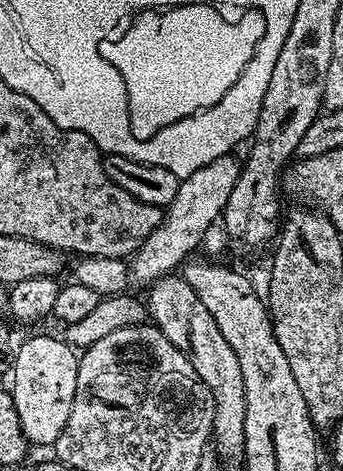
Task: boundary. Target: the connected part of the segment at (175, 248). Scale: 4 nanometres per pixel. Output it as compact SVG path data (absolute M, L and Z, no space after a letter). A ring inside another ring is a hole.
M226 154L223 157L218 157L217 160L213 162L213 164L207 164L204 168L199 168L196 172L193 172L193 175L189 177L185 177L180 179L180 184L178 186L177 194L174 196L173 200L171 201L170 206L166 207L166 210L164 211L163 215L163 221L161 224L157 226L149 234L149 236L146 238L145 241L142 242L142 246L140 249L135 250L135 253L131 255L129 261L128 261L128 270L130 272L130 280L128 282L128 285L130 287L135 288L134 286L143 286L142 288L150 287L151 283L155 280L163 277L167 273L172 273L175 269L178 269L191 255L189 255L203 240L207 230L212 226L213 222L215 223L220 219L220 216L222 215L222 212L224 210L225 204L228 203L229 195L231 192L233 192L233 186L237 182L237 178L242 170L242 165L240 162L240 159L235 158L236 155L233 154Z

